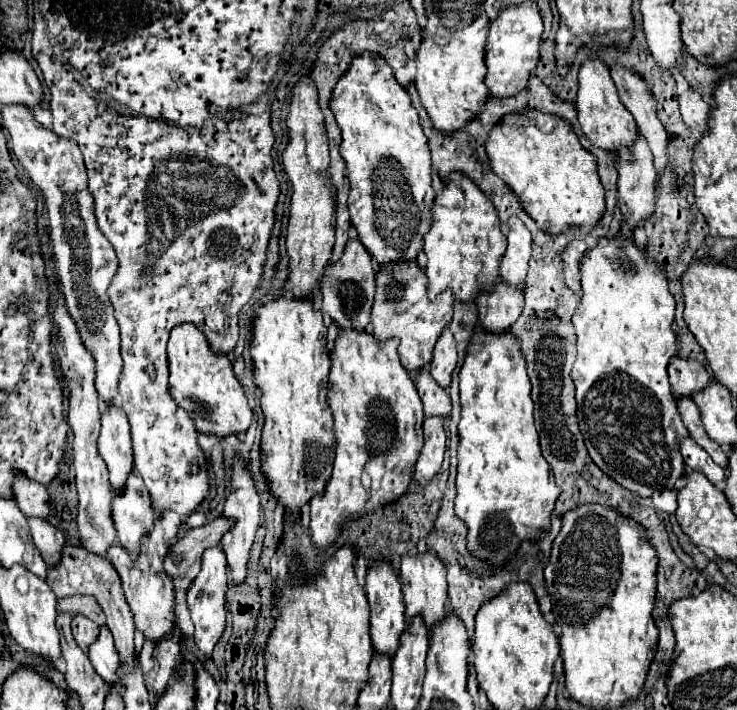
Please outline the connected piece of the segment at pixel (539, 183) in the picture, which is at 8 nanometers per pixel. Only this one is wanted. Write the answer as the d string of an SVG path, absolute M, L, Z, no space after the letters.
M525 109L523 113L517 113L513 119L511 115L507 115L489 133L485 147L493 173L499 179L503 179L513 193L517 193L521 207L525 207L525 213L533 217L533 221L539 225L541 231L549 235L561 235L567 231L567 227L579 227L583 231L591 231L593 227L597 227L605 211L605 197L603 197L603 185L597 175L595 157L581 147L577 135L561 117L545 115L537 109Z

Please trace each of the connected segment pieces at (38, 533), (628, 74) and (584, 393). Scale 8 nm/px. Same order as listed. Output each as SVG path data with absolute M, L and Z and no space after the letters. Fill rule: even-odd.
M35 517L29 519L29 527L31 527L35 547L41 551L45 565L47 567L57 565L57 561L61 561L61 553L63 553L63 545L65 545L63 533L59 529L55 529L49 521L35 519Z
M619 65L613 67L611 79L615 81L619 101L625 105L625 109L629 109L629 113L633 113L637 129L645 137L653 153L653 165L657 169L657 179L661 179L667 167L667 161L669 161L669 155L667 155L669 135L657 117L655 99L649 93L647 83L629 69L623 69Z
M617 233L613 239L609 239L607 243L601 241L589 255L583 257L581 261L581 301L579 307L573 315L573 327L577 333L577 359L575 365L571 369L571 377L575 383L575 399L577 399L577 423L579 429L585 437L585 445L589 451L589 457L593 459L593 463L605 471L609 477L613 477L613 481L617 481L619 485L625 485L625 489L629 489L631 493L637 493L639 497L651 497L653 493L661 493L665 489L675 489L679 479L683 477L683 457L679 453L679 443L681 439L689 437L687 427L681 421L681 415L677 411L677 403L671 395L671 385L667 379L667 365L673 359L673 355L677 355L679 347L677 347L677 333L673 331L673 315L675 315L675 299L669 293L669 285L667 279L663 275L663 271L653 265L653 261L637 249L635 241L623 233Z

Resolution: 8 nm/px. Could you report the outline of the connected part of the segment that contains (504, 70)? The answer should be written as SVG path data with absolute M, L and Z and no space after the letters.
M525 1L515 7L505 7L497 15L497 19L491 21L485 45L485 65L487 65L485 85L489 87L493 97L513 97L525 89L539 61L541 33L543 33L543 19L533 1Z

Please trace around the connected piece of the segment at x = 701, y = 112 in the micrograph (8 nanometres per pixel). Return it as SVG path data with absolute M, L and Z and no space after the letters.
M687 89L681 97L679 97L679 107L681 107L681 115L683 121L691 127L693 135L697 137L697 141L705 135L707 123L709 123L709 103L703 101L703 97L699 93L695 93L693 89Z

